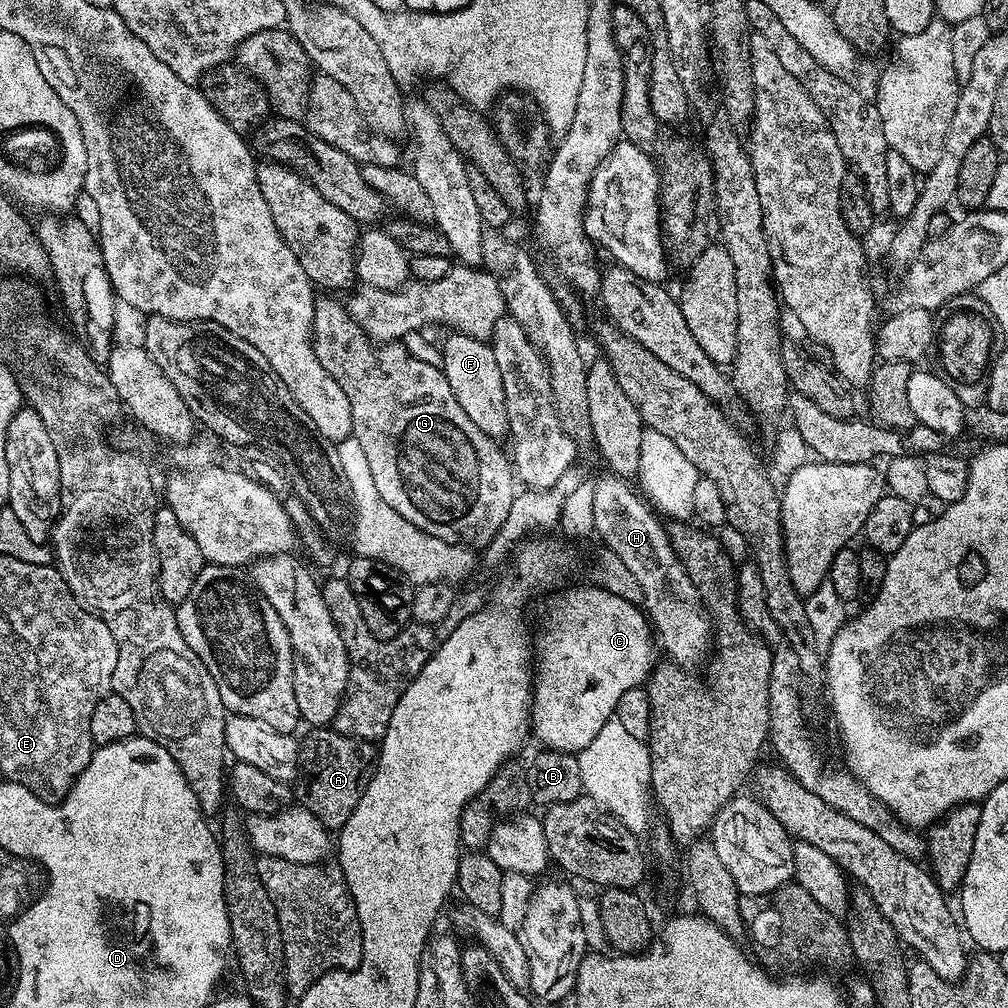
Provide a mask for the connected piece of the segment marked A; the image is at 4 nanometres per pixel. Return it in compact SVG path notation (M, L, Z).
M316 726L305 740L302 740L302 752L312 759L308 772L312 777L308 780L308 789L304 792L303 807L309 808L329 830L338 830L354 814L354 806L358 806L358 798L370 786L372 775L376 773L378 748L375 743L359 740L337 732L331 726Z

